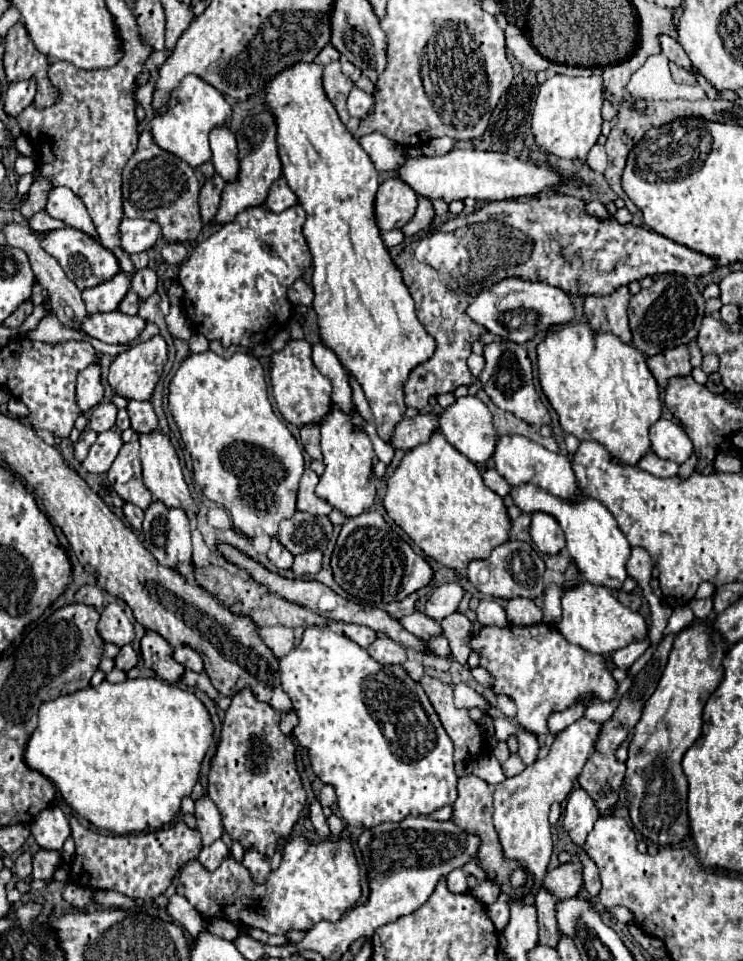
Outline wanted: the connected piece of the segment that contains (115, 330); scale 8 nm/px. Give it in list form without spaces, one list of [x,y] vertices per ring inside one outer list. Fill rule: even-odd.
[[[119,311],[87,315],[83,321],[79,321],[79,329],[85,335],[103,343],[129,343],[143,331],[143,327],[145,321],[141,317],[125,315]]]

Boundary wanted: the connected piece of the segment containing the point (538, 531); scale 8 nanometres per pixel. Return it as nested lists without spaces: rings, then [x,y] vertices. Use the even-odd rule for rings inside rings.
[[[531,515],[531,539],[535,547],[545,555],[557,555],[565,547],[563,531],[551,515]]]

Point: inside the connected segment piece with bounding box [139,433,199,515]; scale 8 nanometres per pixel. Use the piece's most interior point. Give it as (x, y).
(162, 474)

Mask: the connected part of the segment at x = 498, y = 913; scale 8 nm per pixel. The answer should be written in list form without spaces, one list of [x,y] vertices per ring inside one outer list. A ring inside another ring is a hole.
[[[501,895],[493,905],[489,905],[489,915],[491,915],[491,921],[495,923],[495,927],[501,931],[509,921],[509,911],[507,911],[507,897]]]

